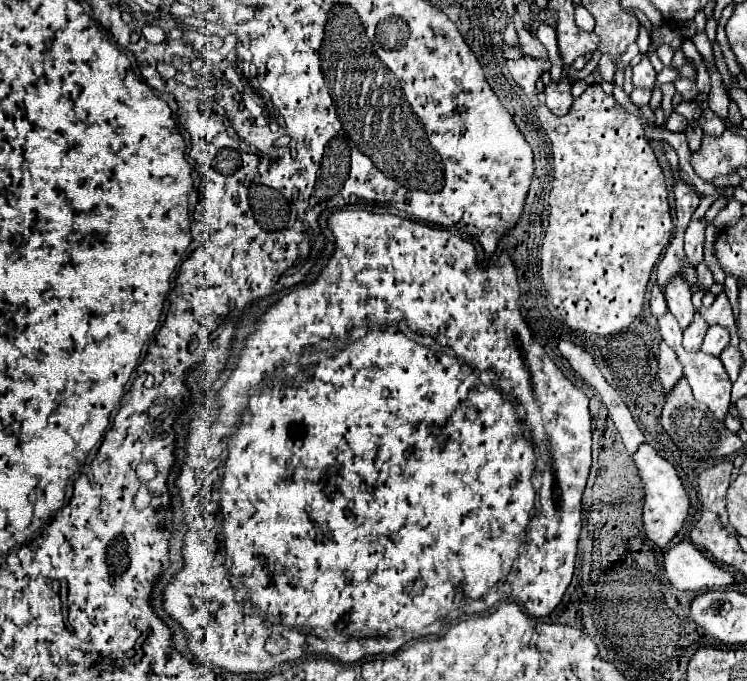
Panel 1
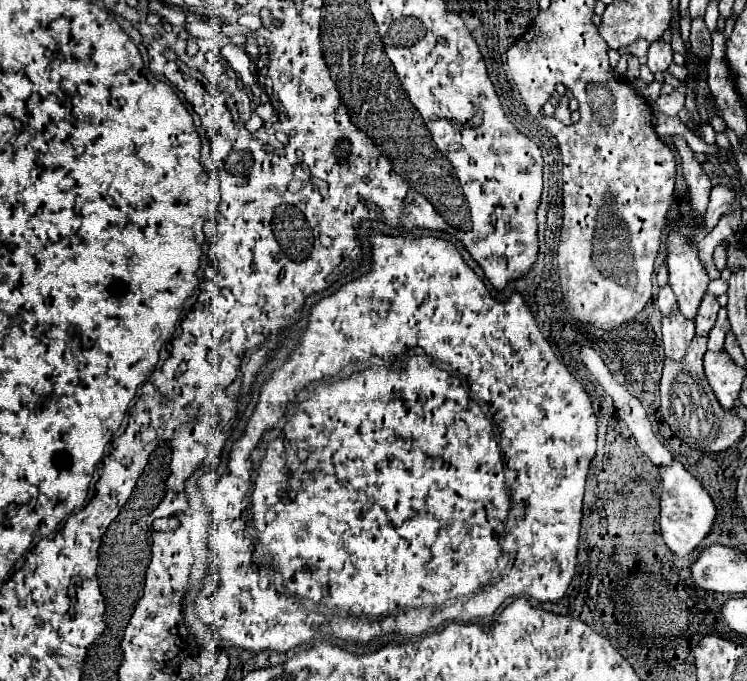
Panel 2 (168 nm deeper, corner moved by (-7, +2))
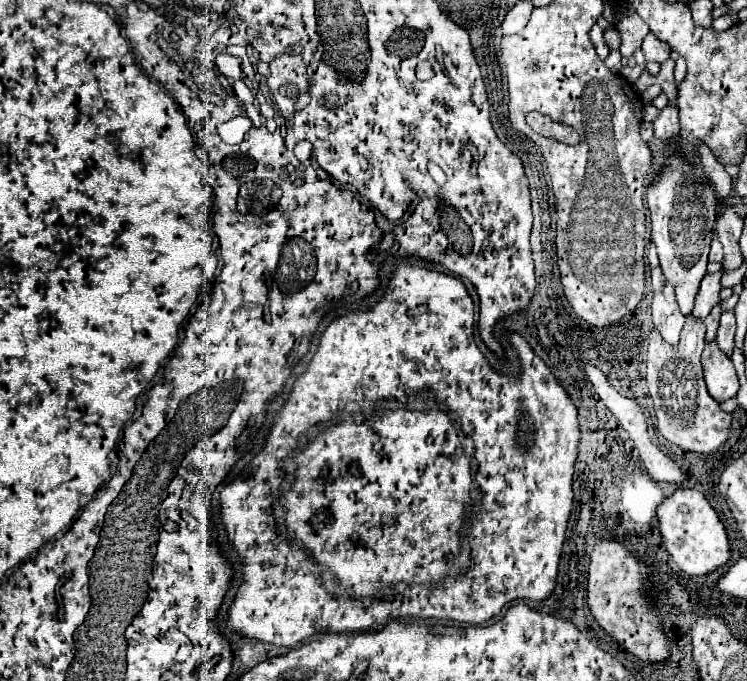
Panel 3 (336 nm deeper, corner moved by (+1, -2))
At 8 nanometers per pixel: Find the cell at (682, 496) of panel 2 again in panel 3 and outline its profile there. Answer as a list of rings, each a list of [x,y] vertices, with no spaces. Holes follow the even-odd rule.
[[[676,489],[670,499],[666,499],[658,507],[658,521],[662,541],[676,561],[676,565],[688,575],[710,575],[724,567],[730,557],[730,541],[722,521],[718,519],[716,511],[710,507],[706,497],[696,489]]]

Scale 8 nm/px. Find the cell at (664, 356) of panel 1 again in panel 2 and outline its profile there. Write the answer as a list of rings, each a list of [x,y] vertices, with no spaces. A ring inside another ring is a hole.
[[[676,311],[672,317],[662,319],[662,341],[668,359],[682,361],[692,337],[694,337],[694,321],[686,319],[680,311]]]

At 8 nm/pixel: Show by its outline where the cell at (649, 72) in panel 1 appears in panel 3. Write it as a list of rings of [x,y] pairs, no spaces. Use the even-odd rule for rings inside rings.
[[[648,33],[644,43],[642,43],[642,51],[646,55],[648,61],[658,61],[664,63],[670,57],[670,47],[666,41],[660,41],[654,33]]]

